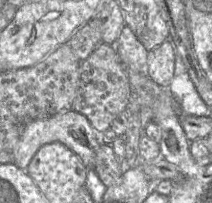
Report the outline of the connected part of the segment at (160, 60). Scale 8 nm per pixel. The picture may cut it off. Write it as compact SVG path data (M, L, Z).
M171 39L148 52L146 74L158 85L168 87L174 76L176 50Z

